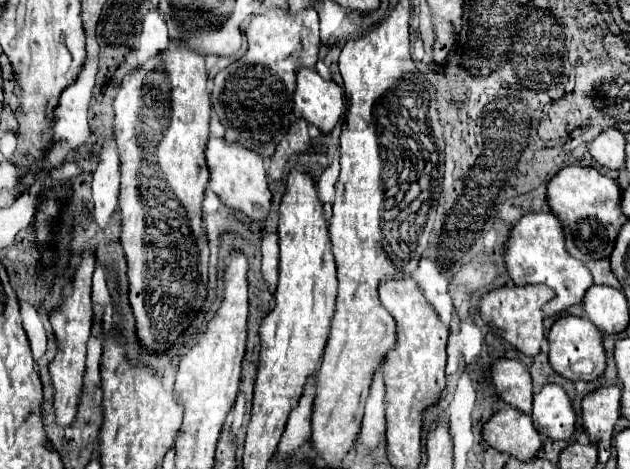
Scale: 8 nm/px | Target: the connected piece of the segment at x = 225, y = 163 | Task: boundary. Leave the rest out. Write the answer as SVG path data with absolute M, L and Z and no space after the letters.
M209 136L207 148L207 166L211 172L209 186L211 190L231 208L241 210L253 220L263 220L269 214L271 206L271 192L269 192L269 182L267 182L267 170L265 162L259 152L249 150L241 146L239 142L227 142L223 136Z

